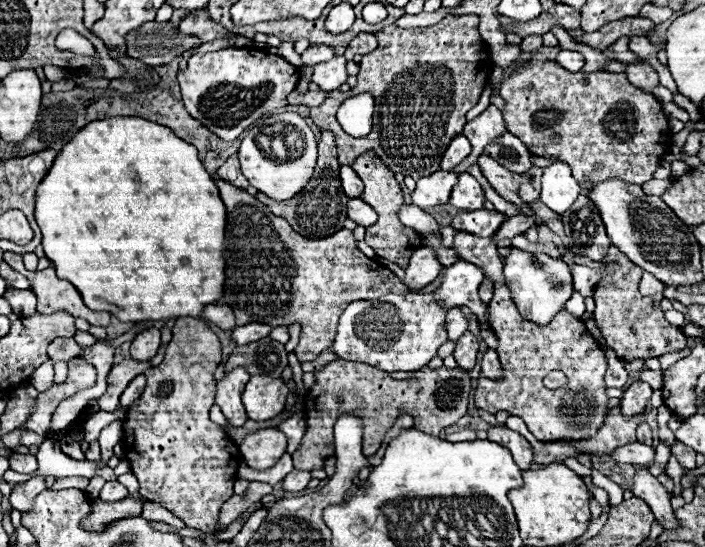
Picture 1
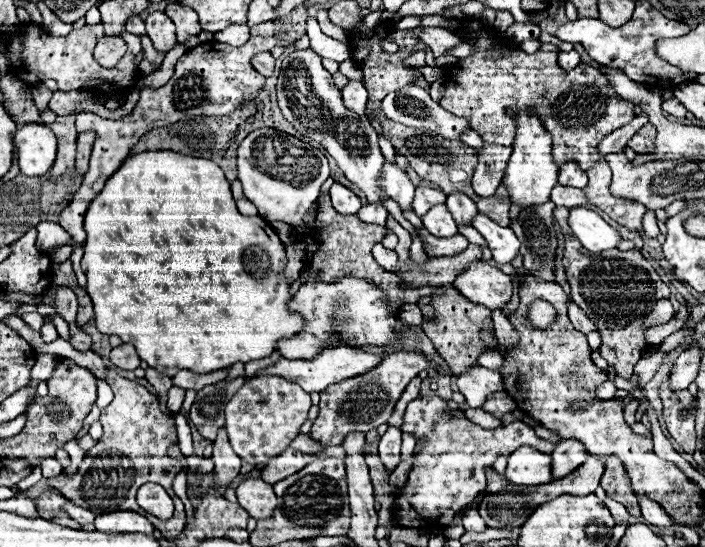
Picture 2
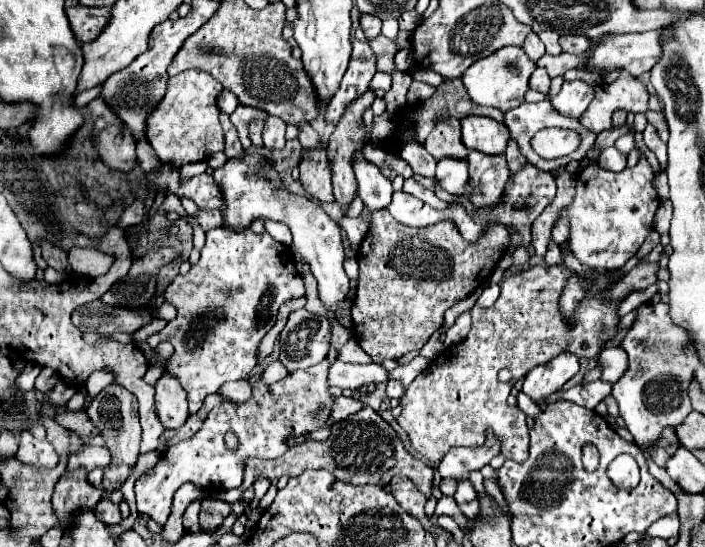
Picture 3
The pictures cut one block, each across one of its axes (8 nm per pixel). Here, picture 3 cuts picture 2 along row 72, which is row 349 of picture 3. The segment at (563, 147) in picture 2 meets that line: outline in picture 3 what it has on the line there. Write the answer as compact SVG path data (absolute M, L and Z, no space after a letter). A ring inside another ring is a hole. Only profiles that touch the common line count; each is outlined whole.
M564 264L530 266L528 270L506 276L494 306L474 306L470 310L472 328L468 336L460 344L438 354L400 398L402 414L398 416L398 424L408 432L410 444L418 454L438 462L454 446L482 446L486 442L486 430L492 430L502 440L502 454L506 458L516 462L528 458L530 436L526 414L514 410L506 402L512 384L524 378L534 366L550 362L562 352L598 360L602 344L614 340L620 324L618 306L624 298L612 300L606 296L614 284L608 282L612 272L596 272L590 276L576 274L582 278L586 296L574 320L562 318L558 298L570 274L576 272L568 270ZM504 368L512 372L512 382L498 380L498 372Z

